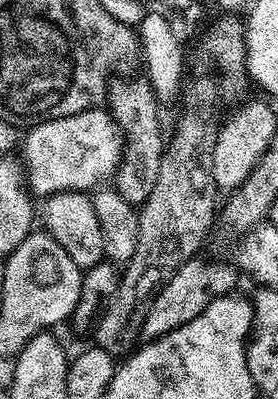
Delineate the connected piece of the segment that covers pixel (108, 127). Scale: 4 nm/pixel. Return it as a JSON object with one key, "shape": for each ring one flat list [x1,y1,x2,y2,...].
{"shape":[[94,109,84,111,78,115,63,119,48,119,38,122,38,127,29,131,25,139,25,155,23,166,27,172,27,183,32,194,52,197,62,193,89,193,96,183,104,179,112,180,115,172,123,162,123,131,120,126,113,124,113,119,108,115,108,110]]}

